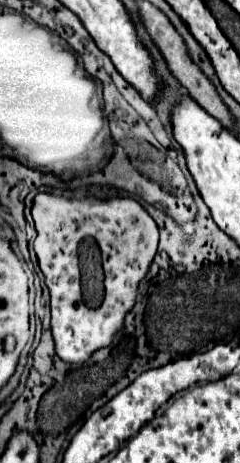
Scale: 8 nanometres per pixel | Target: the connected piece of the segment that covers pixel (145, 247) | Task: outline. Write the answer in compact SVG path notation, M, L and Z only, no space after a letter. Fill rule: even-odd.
M37 193L31 213L37 229L35 253L45 275L45 285L51 293L51 331L55 339L55 353L65 363L85 363L97 349L111 345L113 337L121 331L125 313L133 309L139 283L147 275L157 251L157 223L135 199L129 197L77 201L51 193ZM85 237L95 239L103 257L105 301L99 309L85 307L81 299L79 243Z

